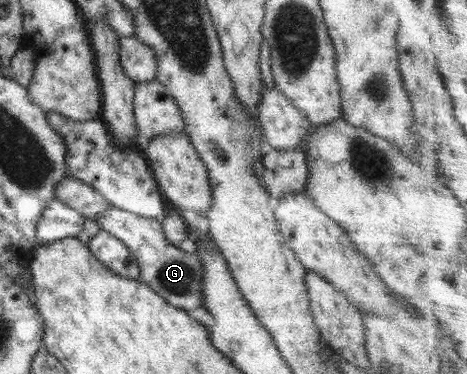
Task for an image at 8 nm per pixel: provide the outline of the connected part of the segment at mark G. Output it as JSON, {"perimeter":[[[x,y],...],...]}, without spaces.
{"perimeter":[[[114,206],[99,213],[94,221],[101,230],[126,244],[130,254],[136,258],[140,269],[138,281],[146,283],[173,307],[184,310],[204,307],[204,294],[202,294],[203,274],[206,271],[204,264],[200,262],[200,258],[194,256],[194,253],[186,253],[176,245],[170,244],[164,236],[164,229],[160,222],[154,218],[139,216]]]}

